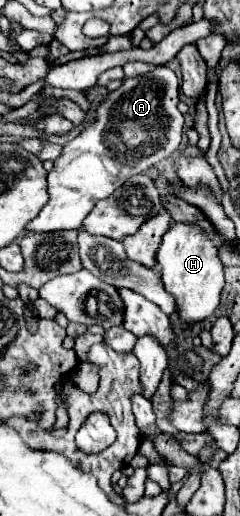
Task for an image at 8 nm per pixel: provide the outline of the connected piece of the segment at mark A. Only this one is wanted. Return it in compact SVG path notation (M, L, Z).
M156 67L154 73L126 79L118 91L112 91L108 99L98 107L96 121L86 127L76 139L72 139L58 159L54 161L54 169L48 173L48 193L50 201L38 213L32 223L28 223L26 233L50 233L50 231L66 231L66 229L80 229L84 217L92 211L98 199L110 197L118 187L122 187L132 175L148 171L158 161L170 157L182 139L184 117L176 109L178 103L178 77L168 67Z

